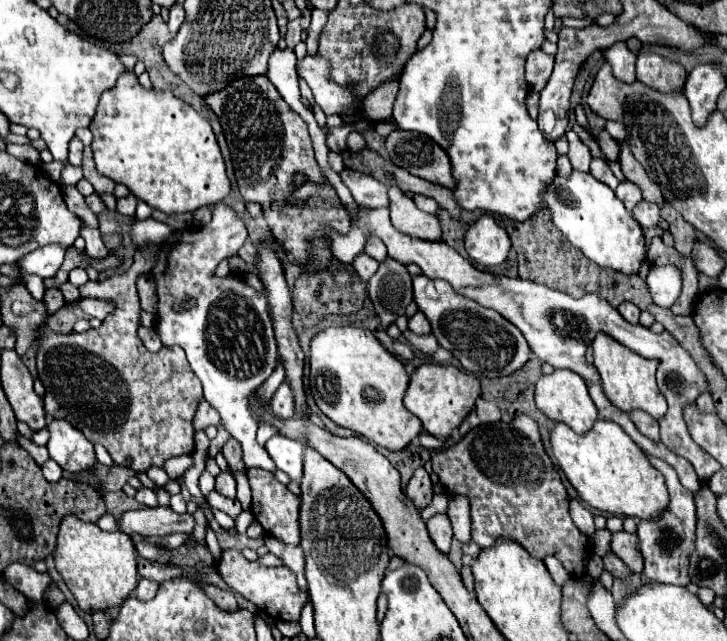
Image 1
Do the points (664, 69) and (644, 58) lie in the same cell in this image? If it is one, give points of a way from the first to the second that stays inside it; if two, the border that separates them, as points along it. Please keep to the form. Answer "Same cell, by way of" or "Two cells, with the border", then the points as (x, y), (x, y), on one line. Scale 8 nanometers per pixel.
Same cell, by way of (645, 58)

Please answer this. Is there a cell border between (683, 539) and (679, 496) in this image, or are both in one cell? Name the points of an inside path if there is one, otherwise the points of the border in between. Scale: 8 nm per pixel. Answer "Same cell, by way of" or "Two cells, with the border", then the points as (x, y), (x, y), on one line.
Same cell, by way of (689, 527)

